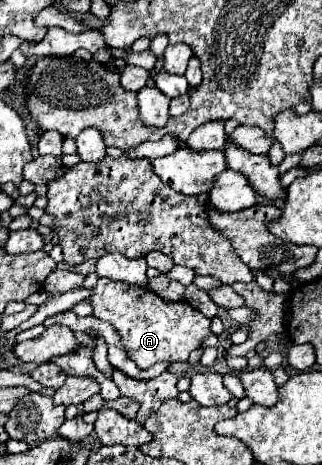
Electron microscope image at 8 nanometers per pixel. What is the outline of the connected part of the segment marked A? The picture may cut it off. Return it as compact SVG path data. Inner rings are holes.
M100 278L92 288L90 302L94 304L94 314L98 320L112 324L128 350L128 356L138 368L146 370L156 362L186 362L188 354L200 348L202 340L210 334L210 318L200 310L192 308L186 300L164 302L152 290L142 286L132 286L126 282L116 282L110 278Z

